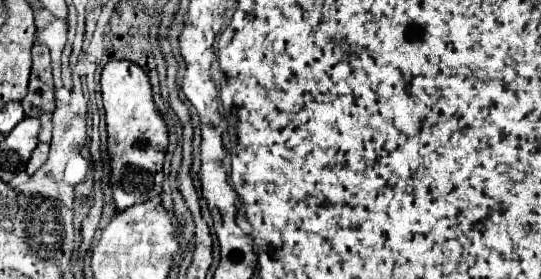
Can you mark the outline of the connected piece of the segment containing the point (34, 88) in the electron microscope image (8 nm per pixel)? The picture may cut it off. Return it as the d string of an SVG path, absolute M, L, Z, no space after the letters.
M36 42L32 48L32 74L28 94L22 100L26 116L40 116L44 112L54 112L54 84L50 70L50 50L48 46Z

